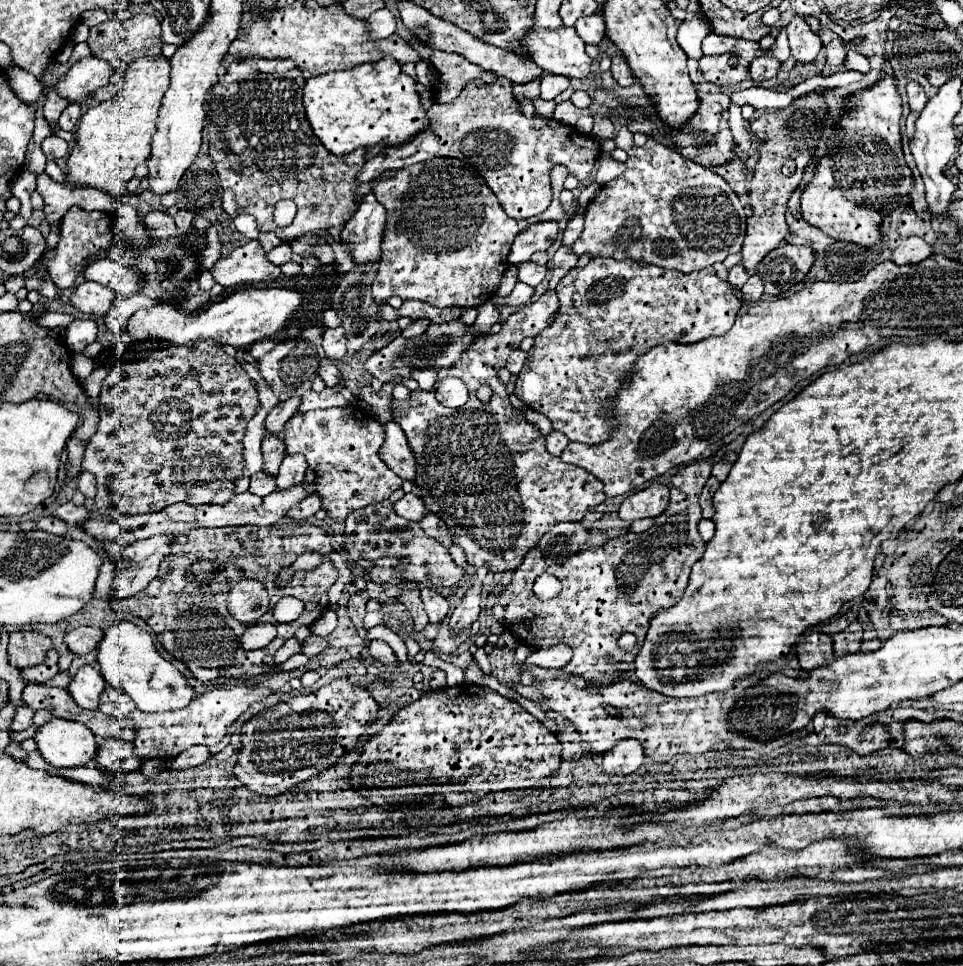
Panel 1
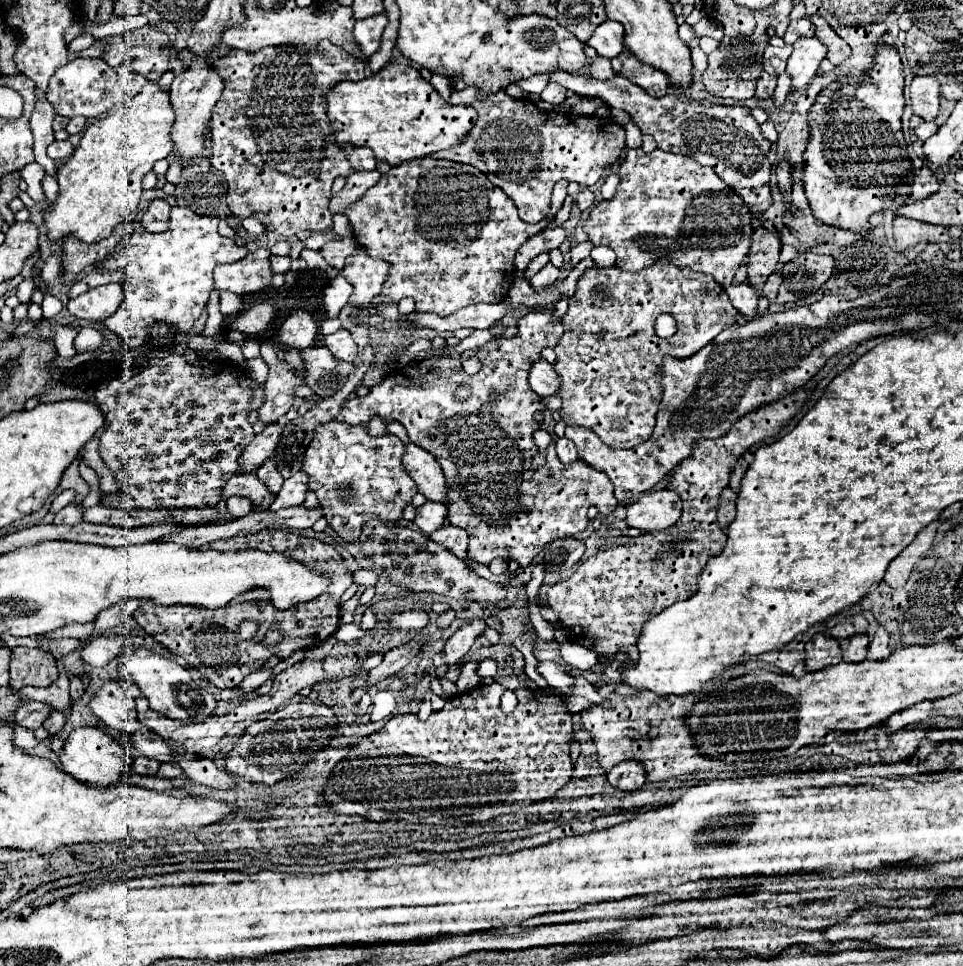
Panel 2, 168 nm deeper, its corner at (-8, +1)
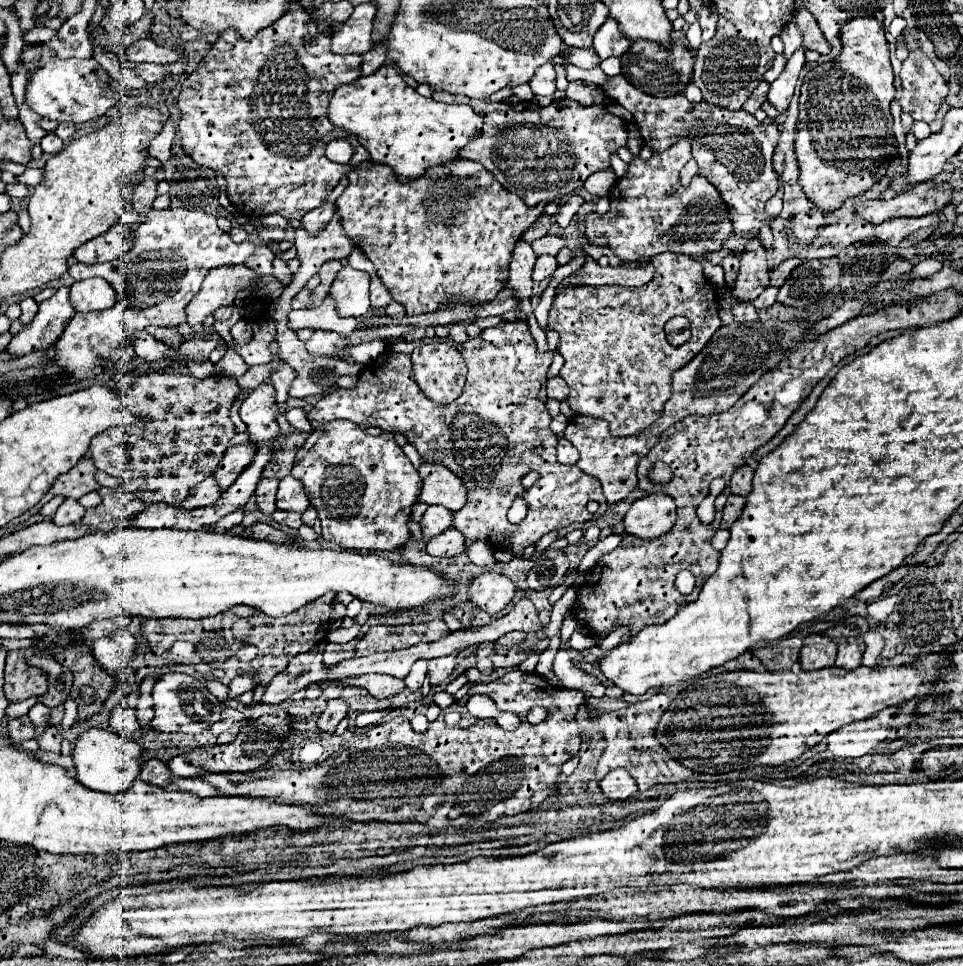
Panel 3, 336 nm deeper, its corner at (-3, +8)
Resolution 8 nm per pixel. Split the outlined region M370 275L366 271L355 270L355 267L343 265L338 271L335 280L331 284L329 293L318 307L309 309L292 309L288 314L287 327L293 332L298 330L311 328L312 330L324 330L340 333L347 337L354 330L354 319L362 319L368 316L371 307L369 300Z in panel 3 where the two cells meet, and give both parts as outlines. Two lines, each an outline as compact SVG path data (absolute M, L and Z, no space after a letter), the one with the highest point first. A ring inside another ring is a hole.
M343 265L331 284L329 294L335 302L336 312L342 318L362 319L368 316L370 275L366 271Z
M328 293L318 307L309 309L292 309L288 314L287 327L293 332L311 328L312 330L324 330L340 333L347 337L354 330L353 318L342 318L336 312L333 297Z

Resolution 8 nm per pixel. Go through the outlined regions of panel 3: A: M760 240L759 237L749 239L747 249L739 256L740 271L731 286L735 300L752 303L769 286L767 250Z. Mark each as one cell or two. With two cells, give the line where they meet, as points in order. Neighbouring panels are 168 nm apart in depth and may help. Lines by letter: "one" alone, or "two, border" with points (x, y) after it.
A: one

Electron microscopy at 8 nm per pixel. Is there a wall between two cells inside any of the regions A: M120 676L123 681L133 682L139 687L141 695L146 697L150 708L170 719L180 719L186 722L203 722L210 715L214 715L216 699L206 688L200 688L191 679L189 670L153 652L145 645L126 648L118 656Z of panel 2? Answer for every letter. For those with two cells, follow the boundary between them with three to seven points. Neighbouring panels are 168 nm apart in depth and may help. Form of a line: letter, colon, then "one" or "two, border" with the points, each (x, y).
A: one

